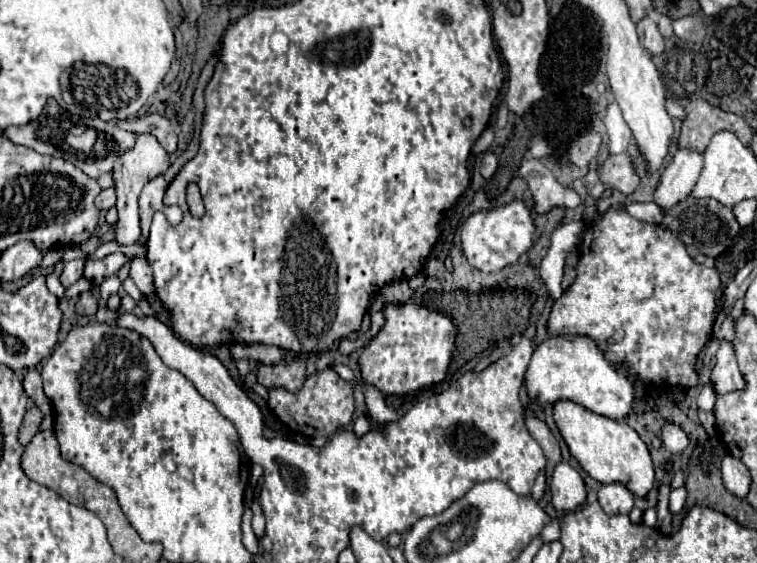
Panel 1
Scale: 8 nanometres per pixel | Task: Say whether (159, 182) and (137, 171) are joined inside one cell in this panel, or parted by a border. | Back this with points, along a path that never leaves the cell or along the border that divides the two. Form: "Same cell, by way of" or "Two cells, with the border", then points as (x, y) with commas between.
Two cells, with the border (144, 234), (142, 229), (140, 229), (139, 196), (143, 186), (151, 178), (163, 175)

